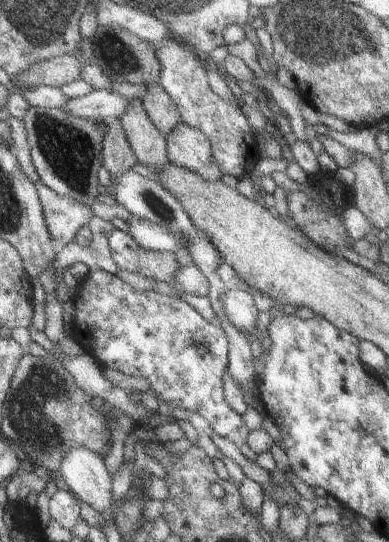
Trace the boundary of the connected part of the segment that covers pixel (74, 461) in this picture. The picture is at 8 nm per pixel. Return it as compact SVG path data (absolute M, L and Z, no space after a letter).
M70 447L62 455L56 472L79 502L86 503L98 513L106 511L114 501L110 495L110 474L104 467L103 457L93 451Z

